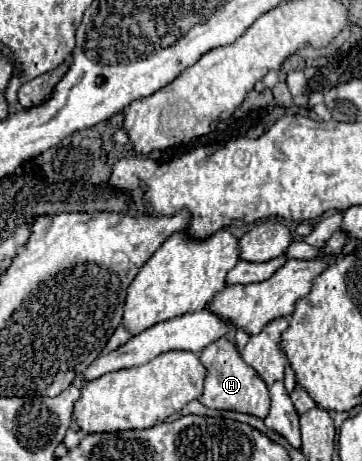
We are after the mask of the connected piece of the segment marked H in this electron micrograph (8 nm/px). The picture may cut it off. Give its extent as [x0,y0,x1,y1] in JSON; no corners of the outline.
[198,338,270,420]

